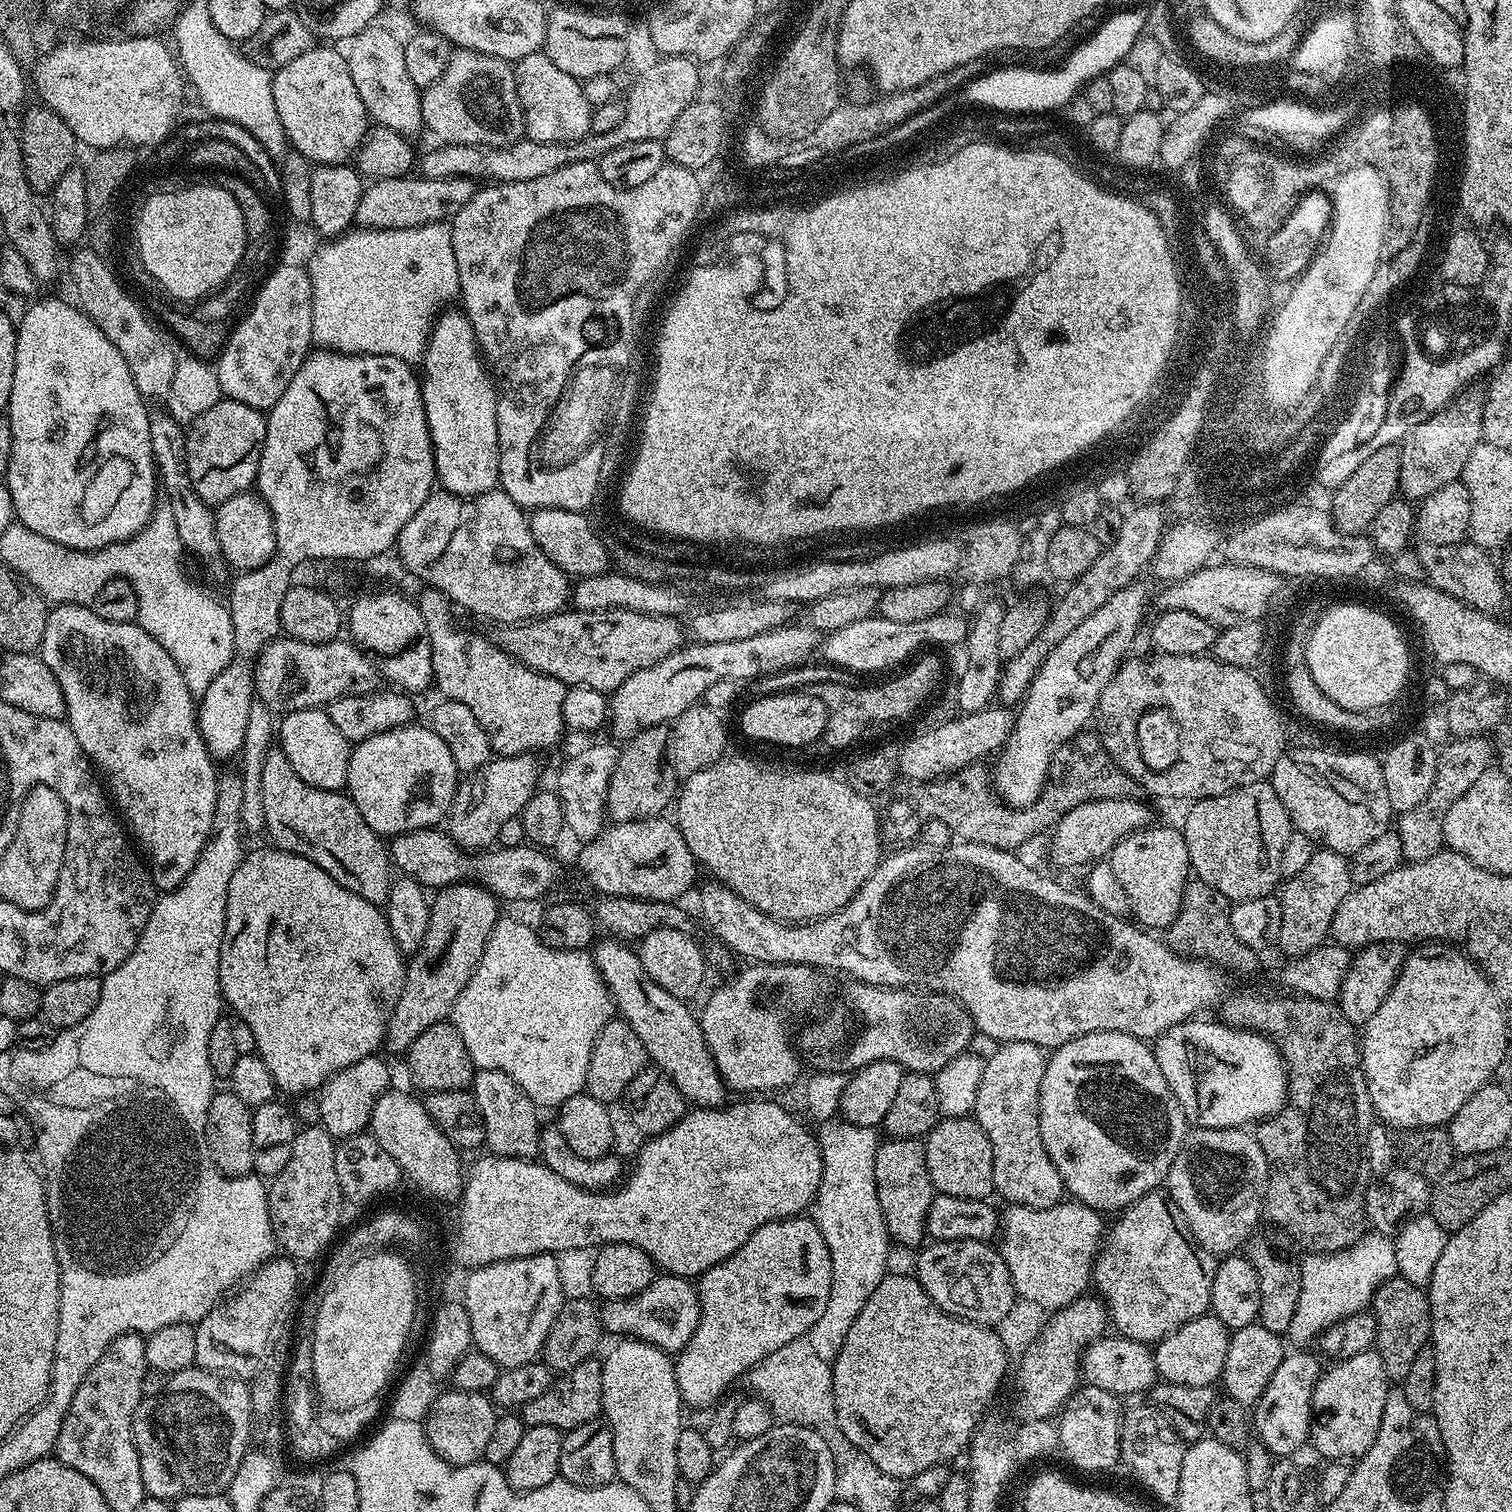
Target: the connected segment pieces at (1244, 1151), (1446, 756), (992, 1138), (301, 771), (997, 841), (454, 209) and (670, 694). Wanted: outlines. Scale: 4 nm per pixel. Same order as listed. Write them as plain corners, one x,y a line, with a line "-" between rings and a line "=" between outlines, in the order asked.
1197,1128
1185,1135
1182,1146
1168,1171
1166,1191
1174,1198
1178,1210
1186,1214
1186,1222
1202,1247
1217,1258
1243,1249
1253,1235
1264,1206
1264,1190
1268,1186
1268,1163
1255,1135
1244,1128
=
1487,735
1462,736
1449,739
1445,748
1439,749
1436,757
1436,773
1434,774
1434,786
1430,786
1430,794
1418,802
1411,810
1399,813
1394,824
1394,831
1402,842
1402,854
1405,861
1415,862
1425,860
1434,854
1438,854
1445,847
1444,823
1446,814
1470,786
1474,786
1475,780
1482,778
1484,772
1489,771
1494,760
1494,744
=
1014,1042
1004,1044
992,1057
985,1059
981,1072
981,1082
976,1090
976,1107
974,1118
982,1126
986,1138
990,1142
990,1150
994,1158
994,1192
998,1197
1008,1200
1009,1205
1021,1204
1031,1208
1049,1208
1061,1203
1066,1193
1064,1183
1050,1162
1050,1154
1046,1154
1046,1146
1042,1146
1042,1130
1040,1129
1040,1087
1046,1063
1045,1049
1030,1042
=
323,707
303,708
287,713
281,720
284,721
278,724
278,746
286,754
290,766
294,766
294,774
315,788
341,791
348,782
352,748
342,730
330,722
327,711
=
1085,730
1076,737
1069,740
1056,754
1052,762
1052,771
1048,773
1048,783
1044,786
1043,797
1031,804
1029,808
1013,808
1012,805
1004,803
996,795
993,777
984,769
983,763
968,764
965,768
959,768
956,772
949,772
947,776
939,780
925,780
912,786
909,792
897,791
891,797
885,808
879,809
880,817
880,839
885,845
908,846
919,837
920,831
926,826
926,822
937,820
946,822
950,826
953,837
965,844
985,844
991,848
1002,848
1005,850
1020,850
1031,836
1039,832
1047,833
1049,829
1058,823
1066,813
1074,810
1076,806
1082,806
1084,802
1094,802
1102,798
1122,798
1132,796
1137,791
1138,785
1135,780
1130,779
1125,772
1117,766
1114,758
1106,752
1102,746
1099,735
1095,731
=
432,174
427,177
429,180
423,180
416,175
371,181
358,202
355,223
361,228
390,230
448,222
458,214
458,210
462,210
462,206
466,206
466,202
470,202
478,187
477,181
467,176
445,178
439,174
=
789,622
782,628
766,630
762,634
754,634
754,638
738,638
738,642
710,642
698,644
695,642
685,643
674,654
662,658
662,662
654,662
654,666
646,666
646,670
638,670
622,682
610,696
610,724
612,720
612,732
621,736
621,741
627,742
633,736
637,736
647,728
659,728
671,725
686,710
693,708
696,703
706,694
714,682
730,679
735,682
742,680
756,680
759,676
772,676
775,672
784,672
804,660
808,659
820,646
820,634
807,624
794,626

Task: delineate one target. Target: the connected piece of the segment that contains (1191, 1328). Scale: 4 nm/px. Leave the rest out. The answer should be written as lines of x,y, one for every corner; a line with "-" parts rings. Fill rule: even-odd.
1205,1314
1178,1326
1155,1345
1156,1374
1163,1383
1213,1387
1226,1366
1226,1346
1230,1329
1219,1318

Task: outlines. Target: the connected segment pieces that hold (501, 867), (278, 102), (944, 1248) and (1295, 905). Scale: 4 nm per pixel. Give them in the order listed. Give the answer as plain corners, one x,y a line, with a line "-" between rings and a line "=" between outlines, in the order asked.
439,827
423,828
391,837
390,860
397,873
411,877
428,890
475,882
501,901
536,900
559,882
560,868
547,856
547,851
521,843
513,848
496,846
491,850
465,850
455,844
447,831
=
314,46
294,62
275,69
272,78
274,106
278,106
288,143
316,166
351,161
370,127
366,106
358,98
354,78
350,78
348,57
332,48
=
938,1240
921,1247
919,1252
914,1275
942,1311
971,1324
1003,1325
1003,1318
1018,1297
1010,1270
1006,1270
1006,1262
991,1243
982,1240
=
1329,848
1317,850
1314,858
1310,858
1310,862
1299,874
1283,881
1278,892
1282,906
1282,930
1278,948
1285,952
1285,957
1304,956
1329,939
1334,910
1342,906
1353,887
1349,857
1342,852
1332,852

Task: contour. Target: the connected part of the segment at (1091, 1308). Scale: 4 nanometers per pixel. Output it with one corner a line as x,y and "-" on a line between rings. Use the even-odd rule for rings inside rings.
1085,1294
1070,1306
1049,1315
1037,1331
1040,1333
1036,1341
1029,1346
1020,1364
1020,1397
1016,1400
1016,1412
1021,1421
1047,1420
1073,1399
1082,1380
1082,1353
1105,1335
1110,1324
1103,1301
1091,1295

